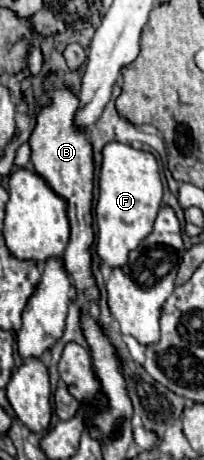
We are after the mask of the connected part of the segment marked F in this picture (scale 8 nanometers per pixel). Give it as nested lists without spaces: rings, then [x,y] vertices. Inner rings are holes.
[[[108,143],[102,149],[100,169],[100,195],[96,205],[98,221],[98,255],[106,267],[122,267],[128,261],[128,253],[152,231],[160,203],[162,181],[158,161],[150,151],[134,149],[124,143]]]

